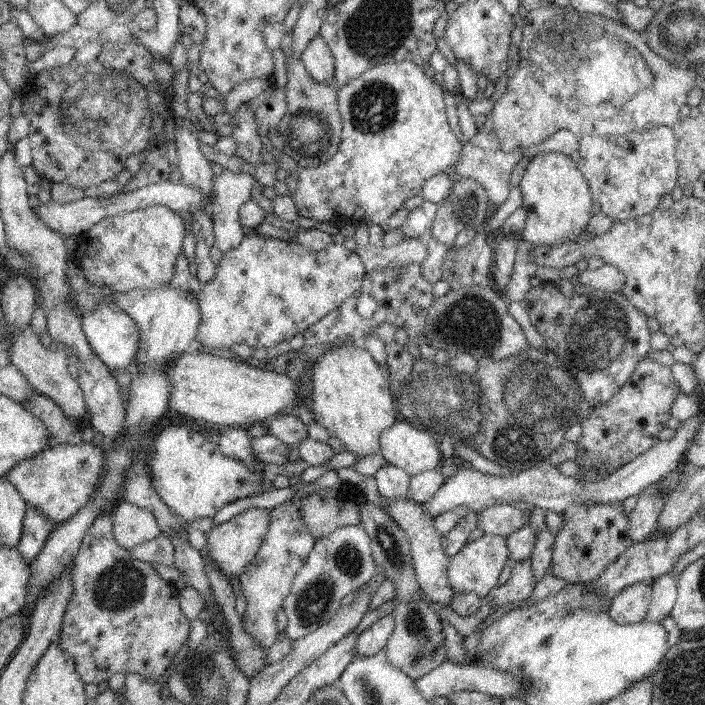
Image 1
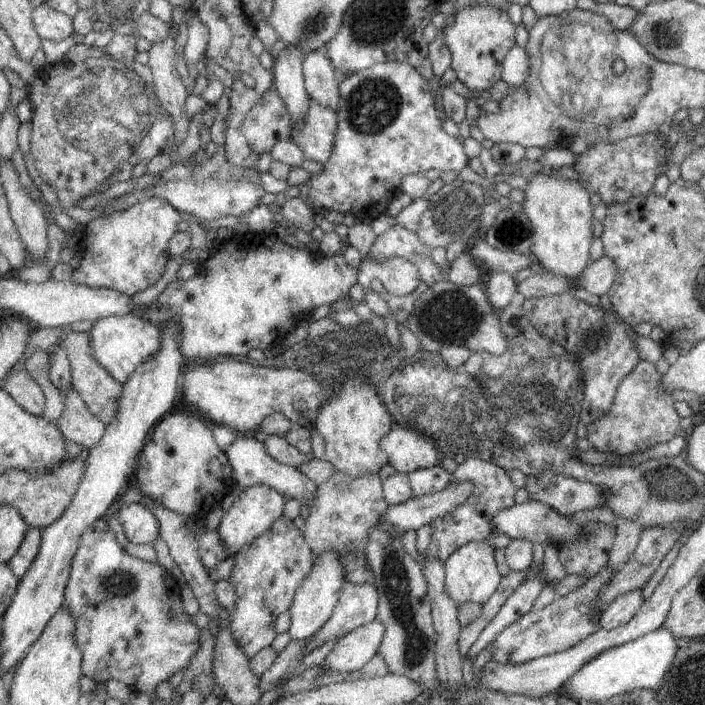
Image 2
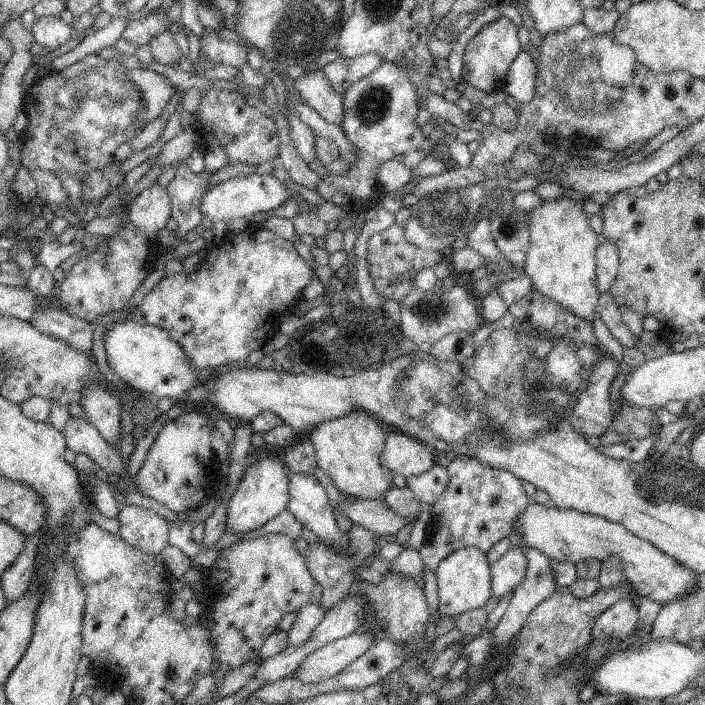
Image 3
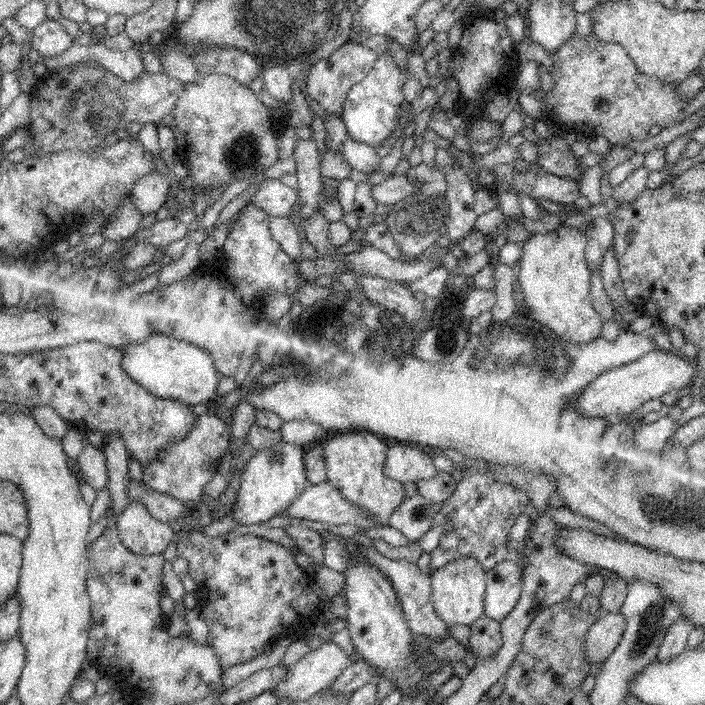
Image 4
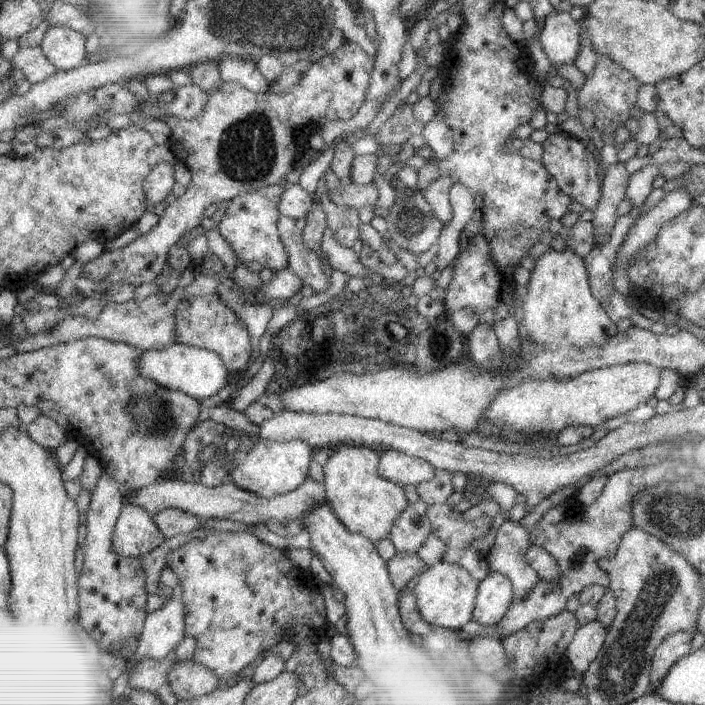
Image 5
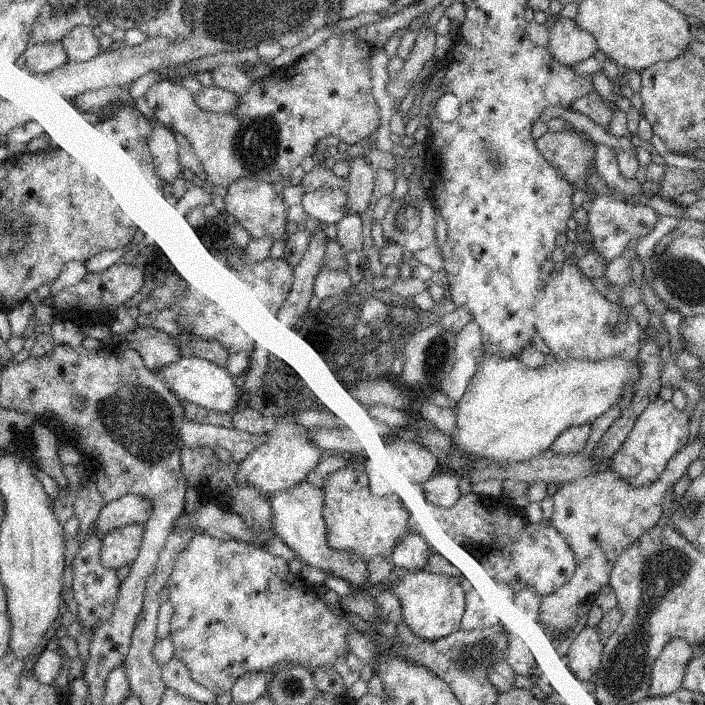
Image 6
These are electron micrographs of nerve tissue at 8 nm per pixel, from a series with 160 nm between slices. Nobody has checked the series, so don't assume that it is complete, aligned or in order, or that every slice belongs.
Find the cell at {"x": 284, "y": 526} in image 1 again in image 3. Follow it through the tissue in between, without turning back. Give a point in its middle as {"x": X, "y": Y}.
{"x": 255, "y": 583}

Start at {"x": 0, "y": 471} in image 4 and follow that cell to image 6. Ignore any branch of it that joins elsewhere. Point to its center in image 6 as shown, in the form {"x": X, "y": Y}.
{"x": 31, "y": 545}

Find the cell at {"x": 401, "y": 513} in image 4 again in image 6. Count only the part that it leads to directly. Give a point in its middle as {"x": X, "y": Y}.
{"x": 411, "y": 553}

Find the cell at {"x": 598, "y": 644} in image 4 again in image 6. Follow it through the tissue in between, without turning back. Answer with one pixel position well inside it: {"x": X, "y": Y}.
{"x": 585, "y": 652}

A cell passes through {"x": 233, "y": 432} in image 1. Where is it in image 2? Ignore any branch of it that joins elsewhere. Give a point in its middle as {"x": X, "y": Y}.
{"x": 252, "y": 466}

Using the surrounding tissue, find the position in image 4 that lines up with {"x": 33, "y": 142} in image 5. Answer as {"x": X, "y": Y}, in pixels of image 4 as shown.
{"x": 28, "y": 140}

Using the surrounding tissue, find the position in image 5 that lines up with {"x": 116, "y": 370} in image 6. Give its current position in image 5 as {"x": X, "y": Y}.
{"x": 126, "y": 361}

